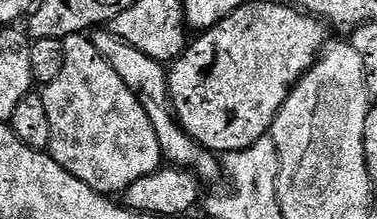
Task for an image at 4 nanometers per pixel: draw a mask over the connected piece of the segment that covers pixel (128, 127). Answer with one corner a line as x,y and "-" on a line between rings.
74,34
62,39
65,50
65,64
58,73
57,80
44,85
41,93
45,100
45,113
49,116
49,144
47,150
51,158
65,168
77,180
89,184
99,194
108,196
122,195
141,176
149,176
154,170
164,165
161,144
157,144
157,132
153,132
153,124
149,124
149,116
145,116
145,108
141,108
141,100
129,92
129,87
121,76
97,52
87,34

